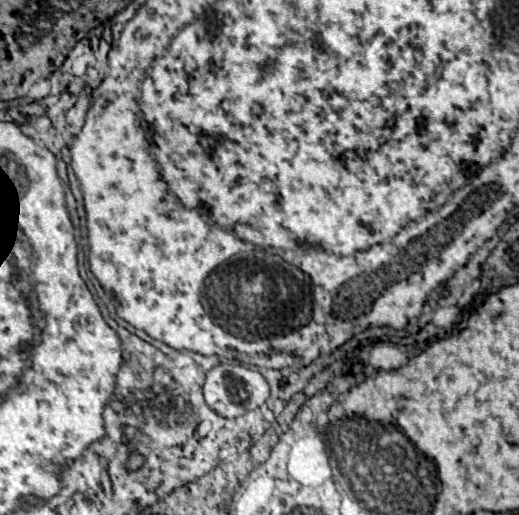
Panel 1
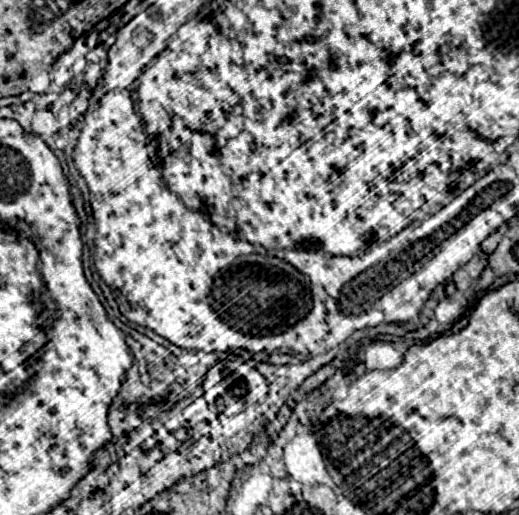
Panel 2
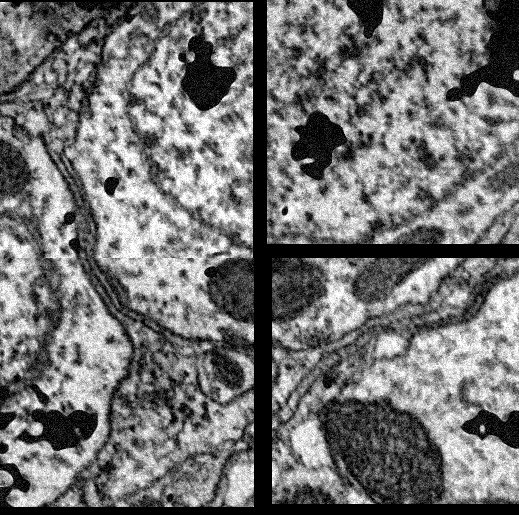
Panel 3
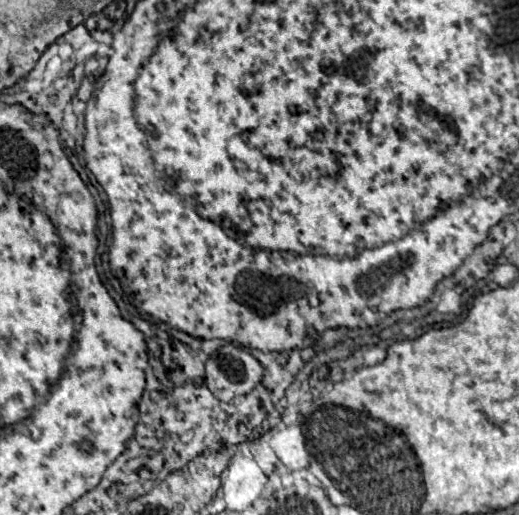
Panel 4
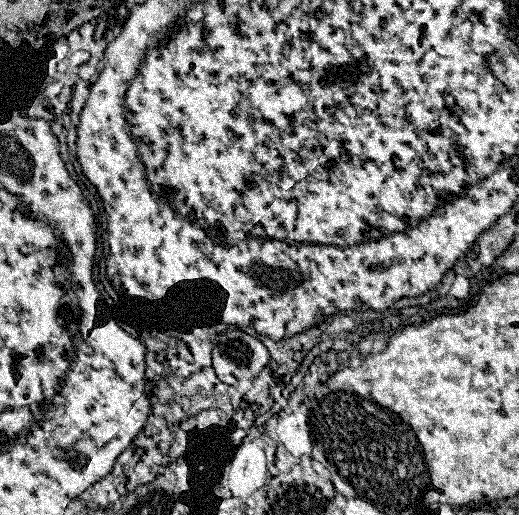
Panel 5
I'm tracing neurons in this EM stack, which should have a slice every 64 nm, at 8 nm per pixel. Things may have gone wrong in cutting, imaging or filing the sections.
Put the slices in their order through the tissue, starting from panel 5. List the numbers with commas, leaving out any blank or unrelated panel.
5, 4, 3, 2, 1

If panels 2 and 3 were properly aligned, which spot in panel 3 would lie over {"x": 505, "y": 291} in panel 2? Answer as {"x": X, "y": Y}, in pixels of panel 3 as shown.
{"x": 517, "y": 280}

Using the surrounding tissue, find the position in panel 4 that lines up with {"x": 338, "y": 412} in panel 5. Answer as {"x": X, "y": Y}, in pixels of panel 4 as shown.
{"x": 331, "y": 423}

